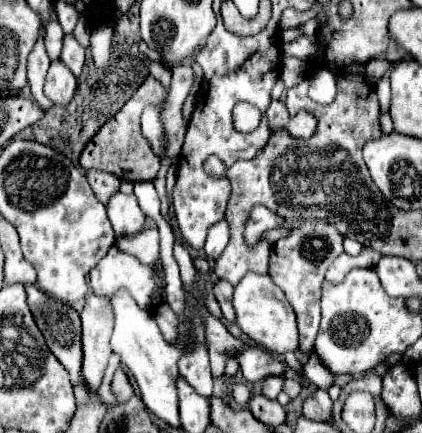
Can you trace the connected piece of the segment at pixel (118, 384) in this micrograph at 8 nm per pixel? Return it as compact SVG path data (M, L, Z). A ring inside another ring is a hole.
M123 369L115 371L113 383L111 383L111 391L113 391L117 401L127 401L127 399L133 397L133 387L131 387L131 383L129 383L129 379L127 379Z

